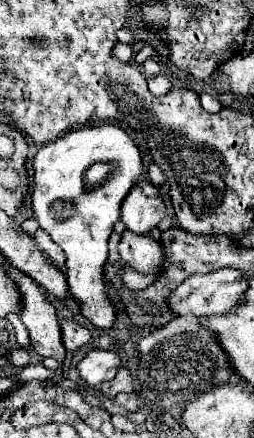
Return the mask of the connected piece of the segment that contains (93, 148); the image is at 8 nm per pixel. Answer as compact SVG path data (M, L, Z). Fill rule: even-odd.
M115 124L85 126L69 130L61 138L45 144L33 162L33 212L41 228L67 256L67 282L71 294L83 304L83 314L99 328L111 328L115 308L103 292L103 266L107 262L107 240L121 218L121 202L143 178L145 166L141 150L123 128ZM103 162L109 166L101 180L89 180L87 170Z

